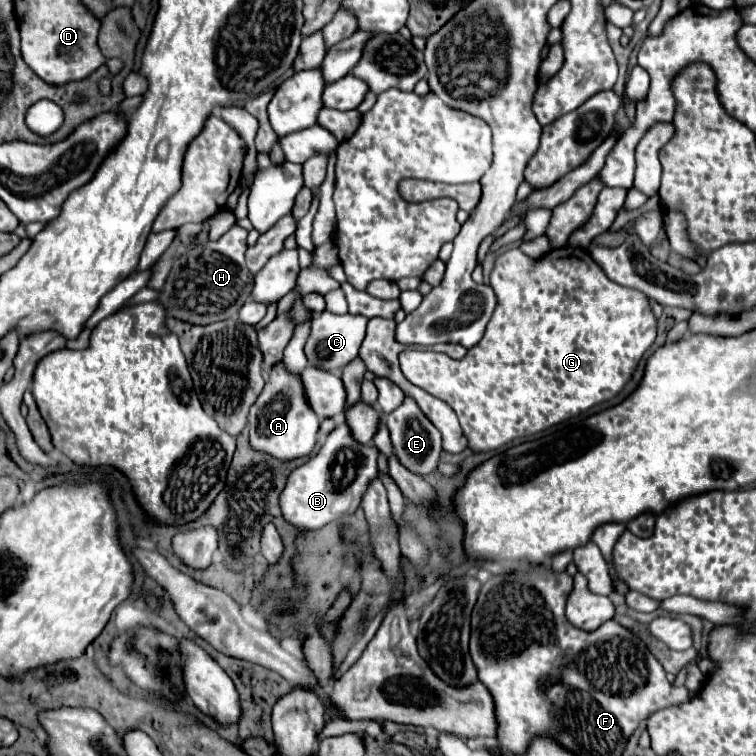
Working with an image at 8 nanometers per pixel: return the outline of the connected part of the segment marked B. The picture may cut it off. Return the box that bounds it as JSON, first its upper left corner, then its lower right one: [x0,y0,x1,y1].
[280,422,378,530]

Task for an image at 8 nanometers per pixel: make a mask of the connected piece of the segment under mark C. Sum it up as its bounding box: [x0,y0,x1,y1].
[304,310,368,372]

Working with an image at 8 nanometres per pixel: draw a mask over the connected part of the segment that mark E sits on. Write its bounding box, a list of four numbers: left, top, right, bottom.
[386,398,442,474]

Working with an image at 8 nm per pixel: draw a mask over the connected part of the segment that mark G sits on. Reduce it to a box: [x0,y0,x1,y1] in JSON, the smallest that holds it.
[400,246,656,452]

